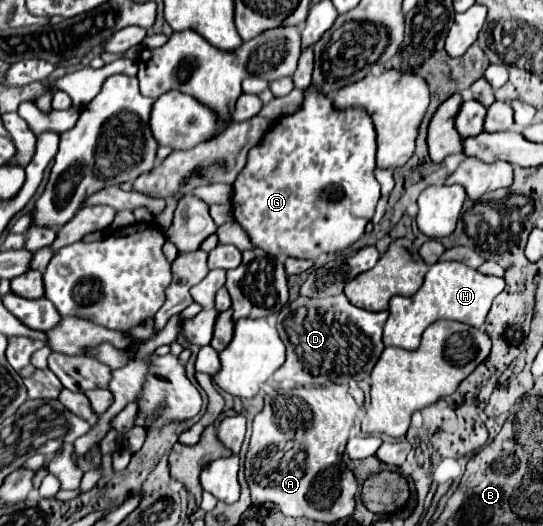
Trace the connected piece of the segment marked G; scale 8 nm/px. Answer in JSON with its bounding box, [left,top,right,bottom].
[231,87,379,259]

